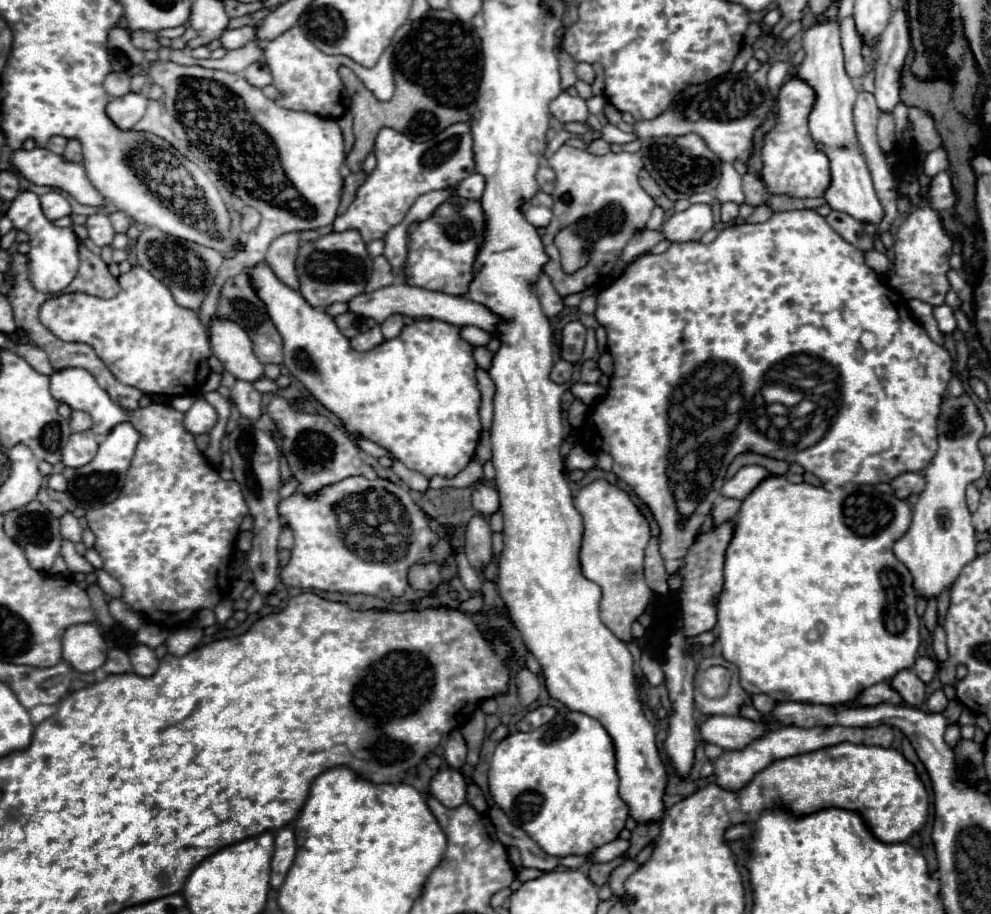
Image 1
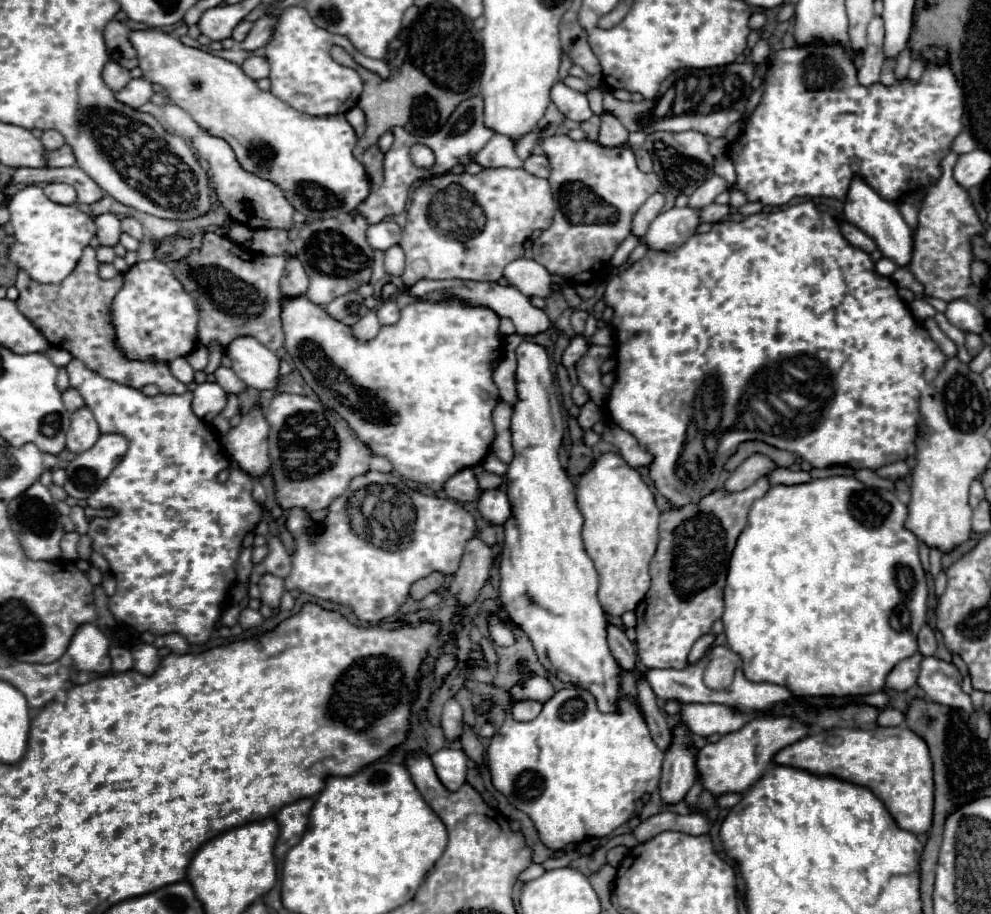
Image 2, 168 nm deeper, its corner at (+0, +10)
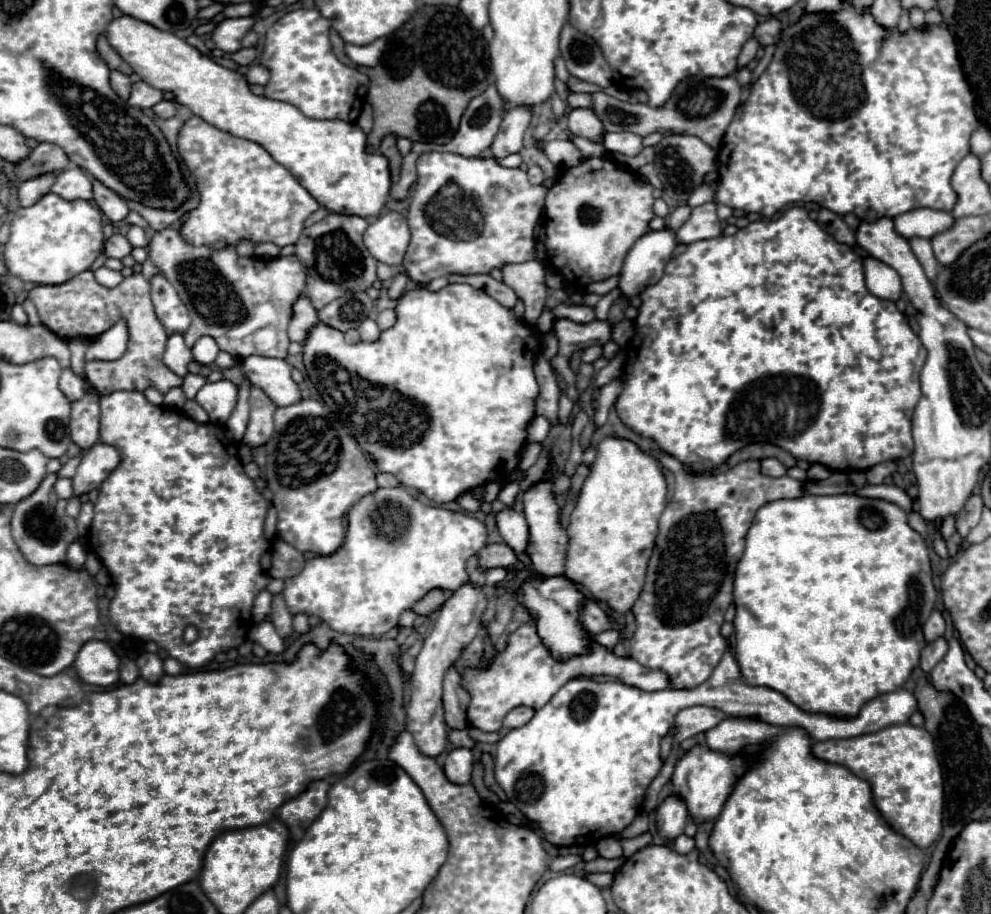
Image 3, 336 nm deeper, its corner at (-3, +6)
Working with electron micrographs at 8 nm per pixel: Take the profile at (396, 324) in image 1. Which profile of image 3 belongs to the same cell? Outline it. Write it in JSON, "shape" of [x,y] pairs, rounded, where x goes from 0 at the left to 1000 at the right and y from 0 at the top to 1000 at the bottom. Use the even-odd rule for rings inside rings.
{"shape":[[[386,339],[386,341],[382,341],[382,346],[380,346],[380,354],[382,354],[384,361],[395,359],[399,352],[401,352],[401,344],[399,344],[399,339]]]}

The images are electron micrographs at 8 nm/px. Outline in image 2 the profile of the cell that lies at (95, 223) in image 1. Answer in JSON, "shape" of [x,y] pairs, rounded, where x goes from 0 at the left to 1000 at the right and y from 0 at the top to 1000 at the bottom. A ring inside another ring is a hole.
{"shape":[[[103,234],[97,239],[97,258],[103,269],[117,269],[121,263],[121,239],[115,234]]]}

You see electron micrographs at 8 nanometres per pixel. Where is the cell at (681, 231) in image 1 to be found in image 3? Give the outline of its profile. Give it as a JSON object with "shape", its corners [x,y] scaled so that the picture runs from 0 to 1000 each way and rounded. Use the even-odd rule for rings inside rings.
{"shape":[[[675,249],[657,252],[647,258],[633,276],[625,313],[631,324],[643,324],[651,313],[661,311],[669,302],[671,289],[683,269],[683,256]]]}

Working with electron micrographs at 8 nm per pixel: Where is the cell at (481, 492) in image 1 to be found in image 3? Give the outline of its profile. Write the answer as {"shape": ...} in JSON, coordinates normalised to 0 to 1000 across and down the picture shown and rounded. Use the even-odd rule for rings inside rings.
{"shape":[[[508,556],[506,560],[499,562],[499,573],[506,584],[506,589],[516,597],[522,606],[526,606],[532,597],[534,589],[534,578],[530,571],[530,565],[520,560],[518,556]]]}

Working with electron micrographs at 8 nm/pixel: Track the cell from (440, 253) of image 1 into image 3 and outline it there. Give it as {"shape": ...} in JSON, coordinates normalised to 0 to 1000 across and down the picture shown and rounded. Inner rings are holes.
{"shape":[[[429,166],[421,173],[421,204],[413,223],[415,265],[407,282],[411,302],[421,313],[431,313],[437,304],[449,300],[493,300],[497,293],[532,287],[540,282],[538,249],[548,236],[552,206],[538,204],[532,188],[508,184],[497,173],[467,173],[453,166]]]}

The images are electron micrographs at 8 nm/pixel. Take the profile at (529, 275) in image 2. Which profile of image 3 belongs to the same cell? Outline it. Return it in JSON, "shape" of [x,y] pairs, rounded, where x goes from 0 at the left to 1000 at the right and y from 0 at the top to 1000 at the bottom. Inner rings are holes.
{"shape":[[[542,284],[528,289],[512,289],[508,295],[508,309],[520,317],[524,328],[530,330],[530,354],[538,357],[552,328],[550,293]]]}

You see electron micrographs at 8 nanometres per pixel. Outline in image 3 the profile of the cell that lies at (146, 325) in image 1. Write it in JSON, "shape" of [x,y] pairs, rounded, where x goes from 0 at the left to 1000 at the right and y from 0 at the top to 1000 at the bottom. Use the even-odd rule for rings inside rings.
{"shape":[[[156,300],[152,304],[152,328],[160,352],[166,357],[169,368],[187,365],[187,361],[193,357],[191,341],[164,300]]]}

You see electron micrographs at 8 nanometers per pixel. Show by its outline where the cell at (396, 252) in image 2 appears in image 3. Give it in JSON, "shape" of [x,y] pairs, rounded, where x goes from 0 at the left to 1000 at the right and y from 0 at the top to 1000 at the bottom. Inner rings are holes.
{"shape":[[[403,298],[403,300],[397,304],[397,309],[393,311],[393,324],[395,324],[395,326],[403,326],[403,324],[409,319],[409,311],[411,311],[411,300]]]}

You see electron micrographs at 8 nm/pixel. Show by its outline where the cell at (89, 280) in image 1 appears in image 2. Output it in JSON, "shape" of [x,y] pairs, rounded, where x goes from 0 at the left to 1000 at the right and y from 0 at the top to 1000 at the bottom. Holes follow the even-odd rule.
{"shape":[[[87,271],[83,282],[79,284],[75,298],[65,304],[65,313],[44,313],[34,309],[24,295],[20,295],[16,315],[20,317],[20,328],[16,330],[18,339],[34,354],[48,374],[57,381],[69,383],[75,392],[83,394],[93,407],[103,414],[115,416],[119,420],[127,420],[133,425],[145,425],[147,420],[157,420],[163,431],[186,431],[190,427],[188,420],[178,416],[168,396],[161,394],[129,394],[125,383],[117,374],[117,361],[111,346],[111,333],[119,317],[123,315],[123,302],[113,306],[99,304],[97,298],[97,276],[95,271]]]}

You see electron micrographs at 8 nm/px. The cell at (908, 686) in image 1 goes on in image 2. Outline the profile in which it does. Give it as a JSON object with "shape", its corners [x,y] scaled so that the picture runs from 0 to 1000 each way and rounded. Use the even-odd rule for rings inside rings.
{"shape":[[[936,718],[930,722],[930,733],[926,737],[926,751],[934,761],[947,770],[971,775],[977,781],[983,781],[981,764],[971,757],[971,737],[961,724],[947,722]]]}

